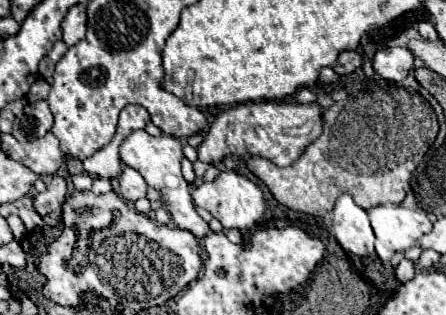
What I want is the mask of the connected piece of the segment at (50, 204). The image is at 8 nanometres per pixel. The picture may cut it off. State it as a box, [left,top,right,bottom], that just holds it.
[36,175,68,213]

